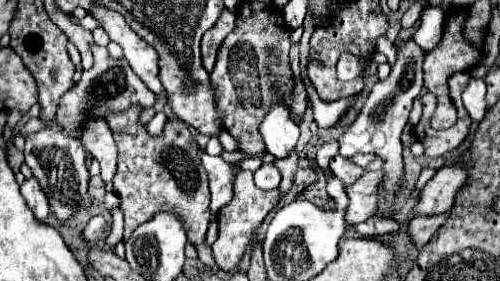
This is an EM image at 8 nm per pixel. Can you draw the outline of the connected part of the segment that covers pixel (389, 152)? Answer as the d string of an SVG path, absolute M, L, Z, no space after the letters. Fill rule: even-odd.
M418 48L418 62L416 62L416 52L402 52L402 76L398 76L396 72L378 82L372 92L366 98L364 108L360 110L360 114L356 116L356 120L346 128L346 132L342 134L342 138L338 140L340 144L340 154L344 158L352 158L358 152L364 154L374 154L378 158L382 158L384 166L384 184L382 184L382 192L386 192L386 200L382 200L378 204L378 212L376 216L384 216L384 218L392 218L394 210L396 210L396 196L400 194L402 182L404 182L404 162L402 162L402 142L400 142L400 134L408 122L408 114L412 108L414 98L420 94L422 90L422 58L424 58L424 50ZM400 80L408 80L408 88L402 88ZM382 108L382 114L378 114L376 110Z

